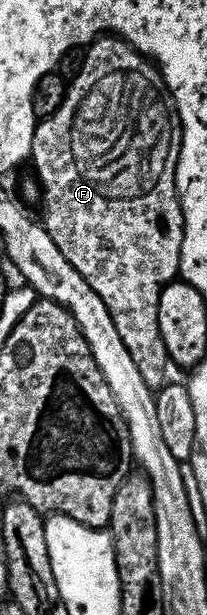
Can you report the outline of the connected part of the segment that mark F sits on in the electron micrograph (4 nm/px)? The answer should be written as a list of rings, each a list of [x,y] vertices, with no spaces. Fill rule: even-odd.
[[[103,33],[91,40],[79,64],[79,74],[70,80],[67,87],[67,96],[59,103],[59,108],[48,119],[40,118],[34,124],[35,132],[29,135],[31,140],[30,162],[35,162],[34,178],[37,180],[43,203],[43,217],[41,224],[48,231],[57,248],[64,254],[65,260],[88,283],[93,293],[101,297],[105,308],[111,314],[112,323],[121,341],[128,349],[129,357],[140,370],[141,377],[151,389],[164,386],[163,374],[169,362],[165,349],[165,341],[161,337],[159,328],[159,298],[163,288],[179,275],[179,258],[183,244],[183,207],[179,204],[179,191],[175,187],[175,170],[179,160],[179,145],[181,142],[181,128],[179,126],[179,113],[170,91],[163,83],[163,73],[151,62],[148,56],[139,52],[125,39],[114,33]]]

